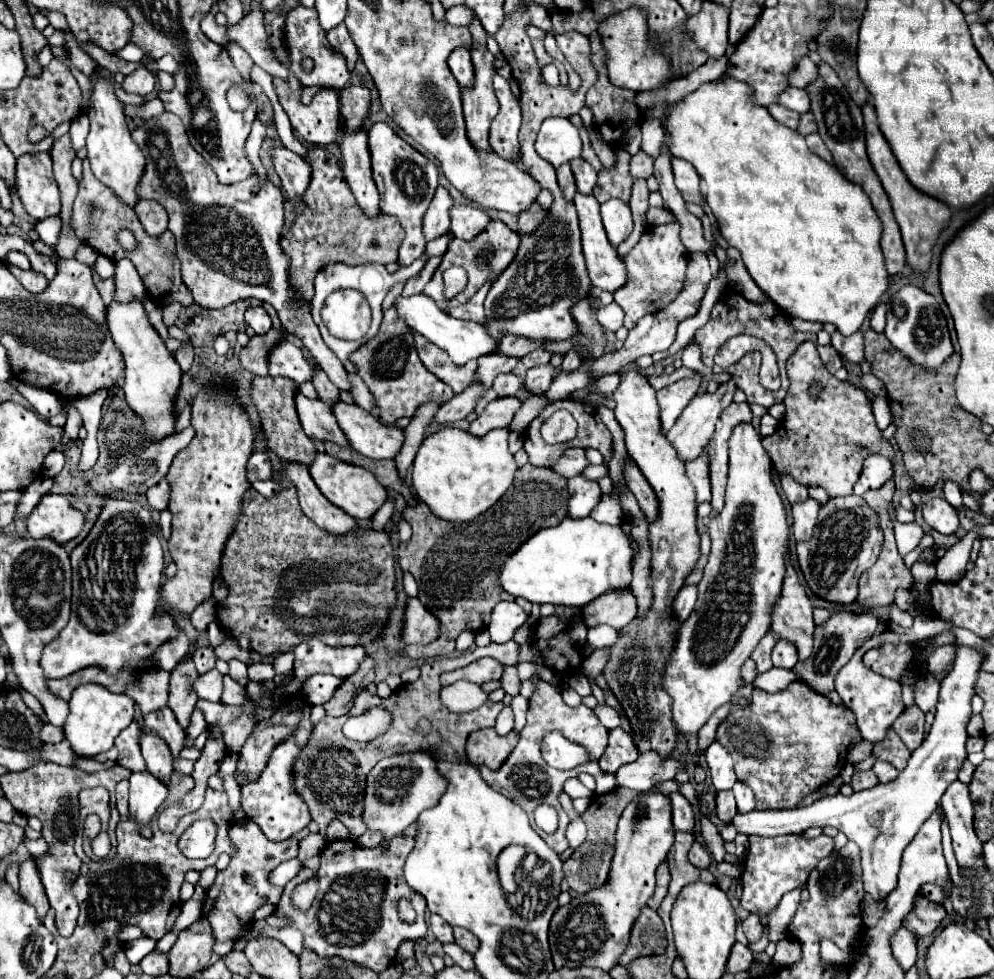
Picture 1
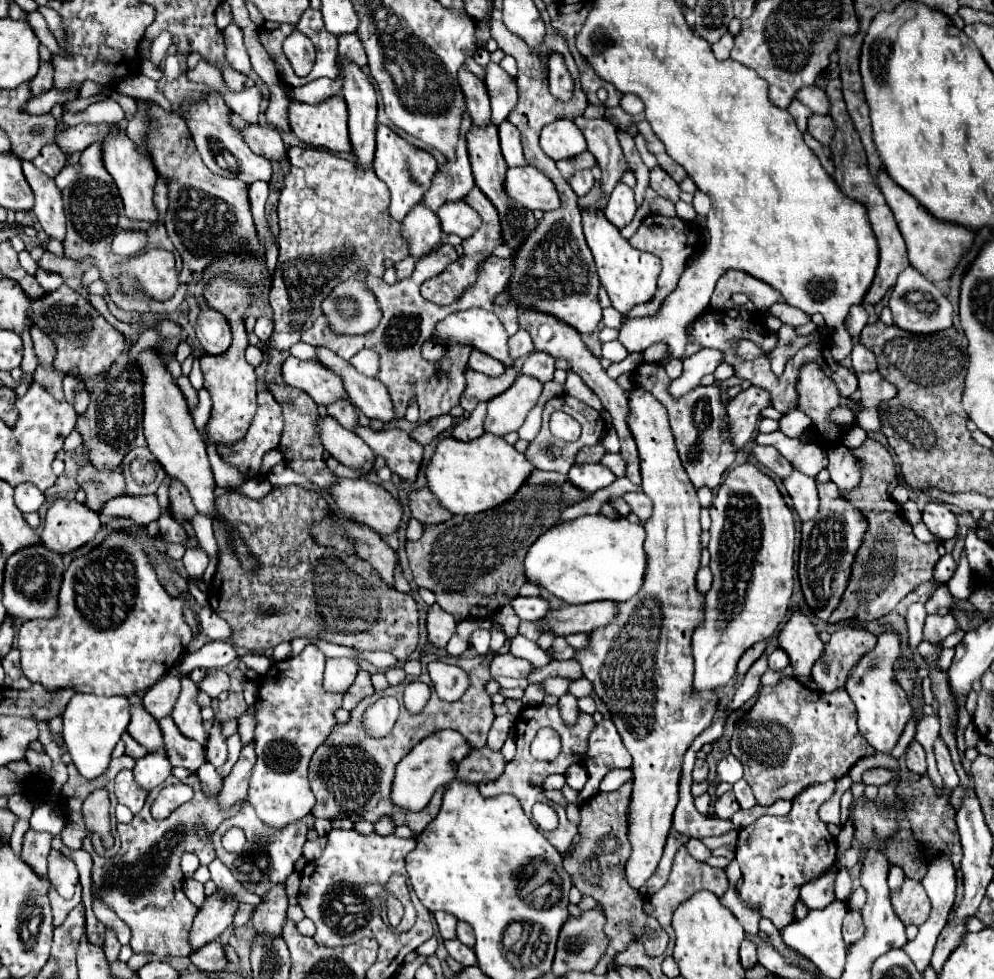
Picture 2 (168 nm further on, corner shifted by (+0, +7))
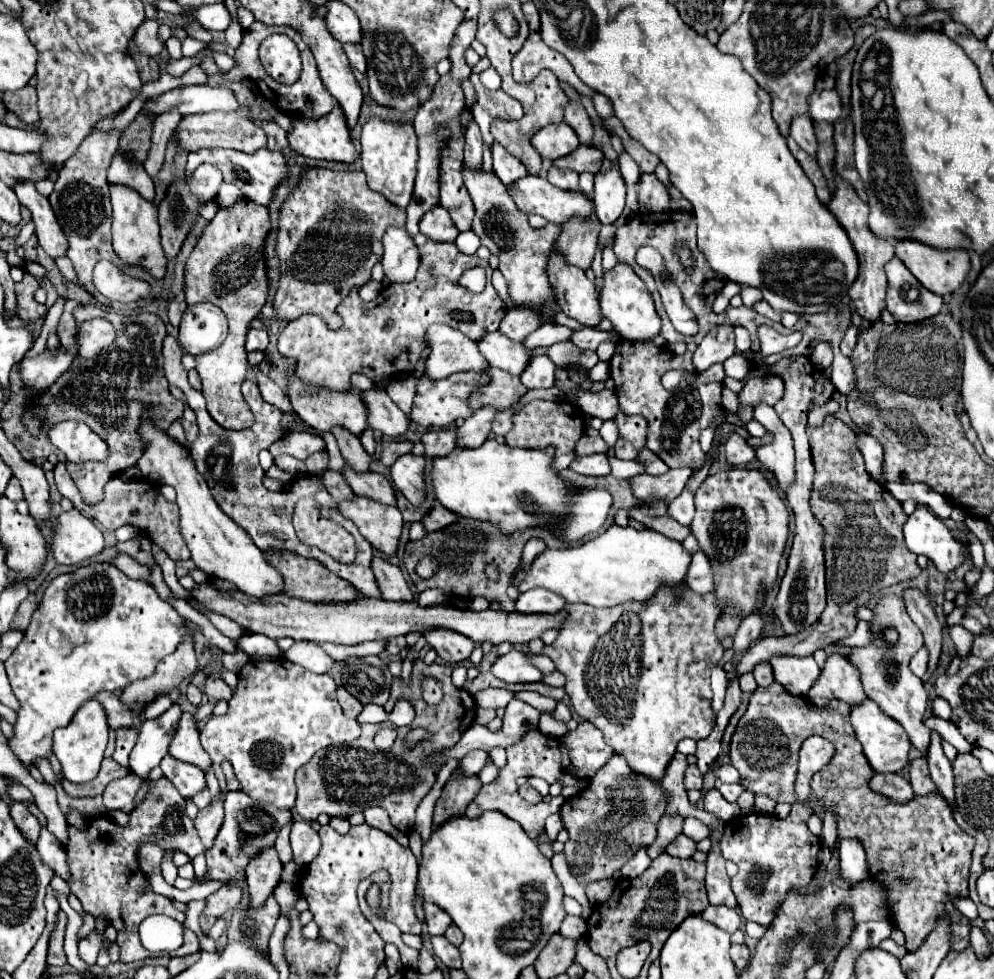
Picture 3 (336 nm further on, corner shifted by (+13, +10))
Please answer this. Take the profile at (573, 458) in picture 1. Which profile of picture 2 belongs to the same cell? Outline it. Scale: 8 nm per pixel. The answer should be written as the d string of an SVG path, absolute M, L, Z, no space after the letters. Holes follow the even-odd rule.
M601 443L593 445L593 447L585 447L581 449L581 453L577 453L577 461L575 465L581 465L581 463L599 463L599 459L605 455L605 449Z

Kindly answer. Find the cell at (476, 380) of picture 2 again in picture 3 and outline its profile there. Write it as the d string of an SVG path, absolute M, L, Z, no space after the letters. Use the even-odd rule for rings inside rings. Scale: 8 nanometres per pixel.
M488 368L488 374L492 376L492 382L488 386L478 388L470 396L472 410L492 406L502 412L502 410L510 408L514 402L518 402L528 392L528 388L520 382L518 376L512 376L504 370L496 370L496 368Z

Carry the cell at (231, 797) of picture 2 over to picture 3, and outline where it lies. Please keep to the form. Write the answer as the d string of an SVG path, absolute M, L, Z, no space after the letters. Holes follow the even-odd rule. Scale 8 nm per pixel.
M212 802L204 810L198 812L194 826L196 826L198 836L204 842L206 850L212 848L212 842L214 842L220 826L222 826L222 818L224 818L224 804L222 802Z

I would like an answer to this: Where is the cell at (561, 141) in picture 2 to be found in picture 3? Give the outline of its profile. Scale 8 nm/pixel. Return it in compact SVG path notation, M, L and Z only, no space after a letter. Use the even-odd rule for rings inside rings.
M560 122L560 124L548 124L538 134L534 134L532 146L542 154L542 158L556 160L574 152L580 146L580 140L566 122Z

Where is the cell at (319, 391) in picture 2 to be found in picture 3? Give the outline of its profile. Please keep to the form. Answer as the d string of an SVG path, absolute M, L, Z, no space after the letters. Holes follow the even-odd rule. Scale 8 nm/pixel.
M296 374L288 376L288 396L296 410L296 414L320 432L332 432L332 426L344 426L350 434L360 436L368 428L368 410L364 410L364 402L358 394L344 394L344 392L328 392L328 390L314 390L306 386Z

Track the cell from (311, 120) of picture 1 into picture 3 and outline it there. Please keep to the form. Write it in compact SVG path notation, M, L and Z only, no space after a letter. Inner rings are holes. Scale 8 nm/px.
M334 108L332 114L328 114L320 120L292 116L292 122L294 122L294 130L288 134L288 140L290 140L290 146L294 148L296 154L306 156L306 158L314 158L314 160L344 162L344 164L352 164L358 158L358 152L356 152L352 138L350 138L350 128L346 124L344 112L340 108Z

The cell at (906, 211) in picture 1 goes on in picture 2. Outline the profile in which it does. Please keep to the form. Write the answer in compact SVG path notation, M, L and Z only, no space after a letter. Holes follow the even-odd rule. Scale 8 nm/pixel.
M885 167L879 169L877 181L879 181L879 187L885 195L885 201L891 207L891 211L897 219L897 225L903 233L911 265L925 279L929 279L933 283L937 283L941 279L947 279L951 275L955 263L959 261L959 257L971 247L973 233L963 225L953 225L949 221L937 221L937 217L933 217L923 205L919 205L919 201L913 201L913 197L909 193L905 193L905 189L895 185L895 181L889 177L889 173L885 173Z

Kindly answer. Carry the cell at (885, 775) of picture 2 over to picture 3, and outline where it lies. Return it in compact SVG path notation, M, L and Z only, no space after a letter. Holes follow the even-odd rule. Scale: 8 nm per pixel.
M875 773L869 786L874 792L888 796L896 804L904 804L904 802L910 802L914 798L914 790L912 790L910 782L906 778L902 778L900 774Z

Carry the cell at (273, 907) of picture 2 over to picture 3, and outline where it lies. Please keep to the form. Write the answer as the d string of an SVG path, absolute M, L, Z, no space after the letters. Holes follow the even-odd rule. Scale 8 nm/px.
M274 848L264 850L264 854L256 854L256 858L248 862L246 880L252 908L260 908L266 902L266 898L278 886L280 874L282 874L282 862Z

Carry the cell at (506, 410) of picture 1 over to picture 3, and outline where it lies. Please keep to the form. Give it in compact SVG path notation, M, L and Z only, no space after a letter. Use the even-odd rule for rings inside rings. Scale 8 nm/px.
M428 430L422 436L422 444L424 444L424 456L428 458L442 458L446 454L450 454L456 448L456 430Z

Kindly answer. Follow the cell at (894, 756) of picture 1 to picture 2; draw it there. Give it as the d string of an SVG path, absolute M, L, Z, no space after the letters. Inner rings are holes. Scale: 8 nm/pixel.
M911 741L909 747L907 747L907 753L905 753L905 763L907 767L913 771L913 773L925 773L927 771L927 765L925 765L925 751L921 747L919 741Z

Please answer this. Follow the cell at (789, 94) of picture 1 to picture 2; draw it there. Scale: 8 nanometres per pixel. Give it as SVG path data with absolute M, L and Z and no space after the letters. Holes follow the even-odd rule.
M805 87L805 89L799 89L795 99L797 99L797 101L801 101L803 105L807 105L813 113L827 115L829 101L827 101L827 95L825 95L819 87Z

